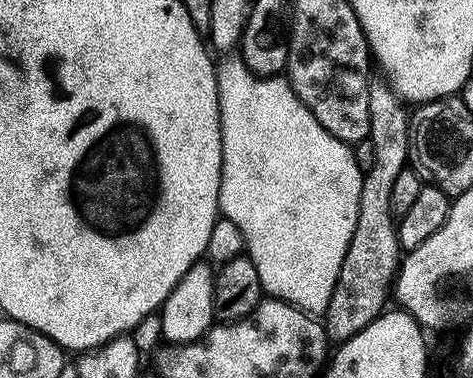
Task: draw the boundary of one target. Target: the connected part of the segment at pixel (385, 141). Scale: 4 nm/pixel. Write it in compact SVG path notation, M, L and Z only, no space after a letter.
M371 79L368 90L368 145L370 144L370 156L374 161L371 162L370 169L365 169L362 177L356 230L352 234L352 242L348 242L348 250L344 254L336 286L332 290L332 298L324 313L326 335L334 342L352 338L377 316L382 315L387 307L386 296L388 300L404 255L398 241L396 215L392 208L392 186L403 168L407 167L409 158L410 122L408 108L406 110L405 107L407 105L402 97L385 79Z

